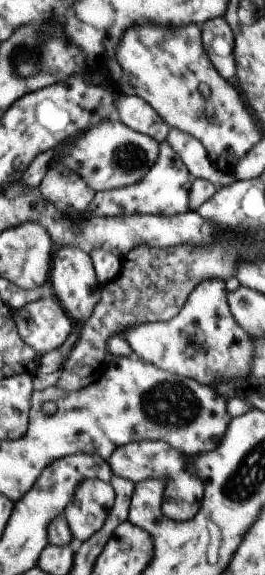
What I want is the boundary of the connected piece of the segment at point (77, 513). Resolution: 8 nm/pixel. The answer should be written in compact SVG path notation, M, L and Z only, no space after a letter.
M84 479L76 487L62 513L75 544L86 541L102 527L113 501L112 486L99 479Z

